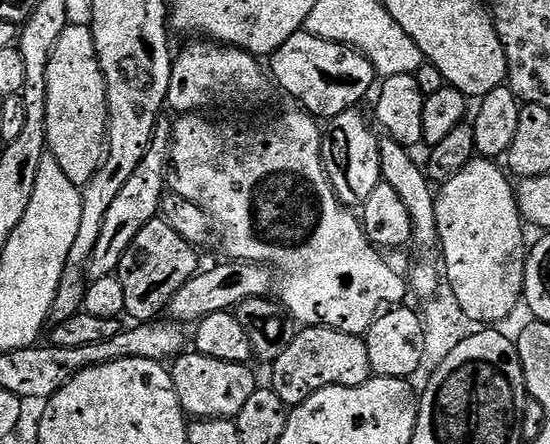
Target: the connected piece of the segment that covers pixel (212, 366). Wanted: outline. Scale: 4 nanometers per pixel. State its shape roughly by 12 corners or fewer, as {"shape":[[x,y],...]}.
{"shape":[[179,357],[188,416],[236,419],[259,387],[248,364]]}

